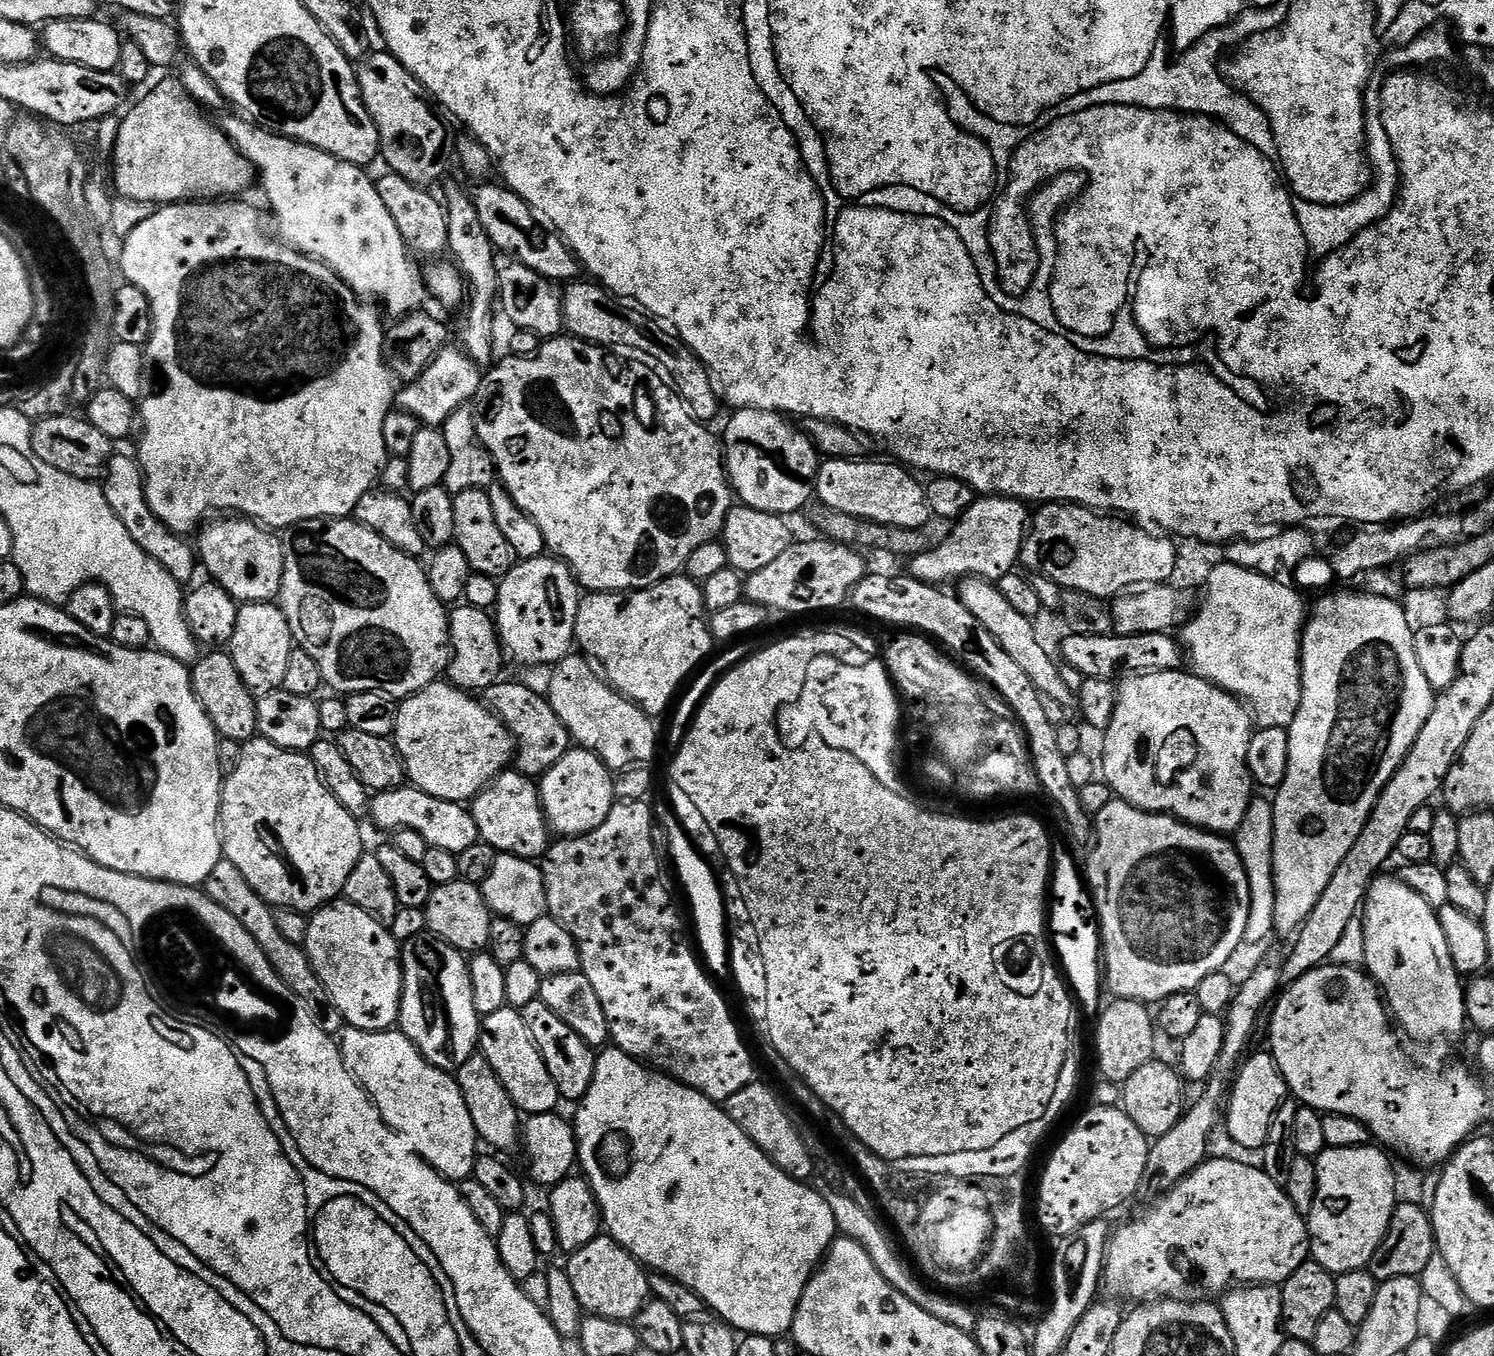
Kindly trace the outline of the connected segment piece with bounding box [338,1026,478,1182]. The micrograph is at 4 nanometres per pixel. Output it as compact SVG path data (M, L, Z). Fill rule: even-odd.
M348 1026L340 1033L338 1043L346 1070L350 1070L354 1079L363 1086L365 1094L374 1102L386 1123L398 1134L405 1136L414 1146L416 1153L439 1176L453 1182L469 1179L476 1165L478 1137L474 1119L471 1118L466 1098L459 1089L457 1077L434 1066L416 1049L414 1042L410 1042L410 1038L406 1038L399 1030L367 1032Z

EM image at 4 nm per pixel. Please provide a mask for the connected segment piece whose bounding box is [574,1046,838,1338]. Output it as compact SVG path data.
M608 1046L597 1055L590 1090L579 1100L577 1108L580 1109L574 1115L574 1127L578 1164L581 1169L584 1167L583 1175L600 1203L600 1215L607 1235L619 1242L645 1269L685 1284L711 1311L712 1308L716 1311L713 1313L719 1319L732 1325L737 1333L773 1338L780 1338L783 1332L785 1335L792 1327L810 1278L821 1267L828 1249L832 1247L832 1241L838 1236L834 1214L827 1199L808 1188L812 1186L807 1183L790 1178L782 1170L778 1170L778 1166L774 1166L774 1162L770 1162L770 1158L766 1158L766 1154L758 1150L758 1146L754 1146L754 1142L750 1142L750 1138L746 1138L746 1134L742 1134L738 1126L734 1126L734 1122L717 1101L706 1098L701 1092L695 1092L659 1070L645 1066L633 1056L628 1056L621 1048Z

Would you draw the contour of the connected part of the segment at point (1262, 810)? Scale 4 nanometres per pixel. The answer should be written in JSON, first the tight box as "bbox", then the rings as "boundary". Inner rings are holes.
{"bbox":[1234,799,1274,945],"boundary":[[[1252,799],[1246,810],[1246,818],[1242,818],[1240,829],[1234,833],[1234,843],[1249,882],[1249,918],[1246,922],[1244,938],[1249,945],[1260,944],[1274,932],[1274,878],[1272,877],[1274,804],[1271,799]]]}

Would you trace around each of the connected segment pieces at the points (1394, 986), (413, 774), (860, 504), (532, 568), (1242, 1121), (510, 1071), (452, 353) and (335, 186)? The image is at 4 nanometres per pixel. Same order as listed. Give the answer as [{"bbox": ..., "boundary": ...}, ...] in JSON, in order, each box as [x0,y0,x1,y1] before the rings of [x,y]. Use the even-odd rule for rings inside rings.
[{"bbox":[1363,876,1466,1044],"boundary":[[[1377,876],[1364,897],[1363,967],[1376,981],[1395,1027],[1405,1037],[1408,1035],[1420,1044],[1436,1044],[1439,1040],[1456,1044],[1466,1027],[1466,988],[1454,966],[1454,958],[1450,958],[1442,922],[1437,909],[1426,903],[1409,884],[1392,876]]]},{"bbox":[394,682,514,804],"boundary":[[[437,682],[399,701],[394,739],[404,760],[407,779],[434,798],[455,804],[471,802],[513,763],[514,741],[500,717],[449,682]]]},{"bbox":[815,459,933,528],"boundary":[[[825,459],[816,475],[815,499],[817,501],[820,499],[819,503],[825,508],[838,510],[842,514],[850,514],[859,520],[869,520],[875,524],[898,526],[899,528],[924,528],[933,519],[930,506],[924,500],[924,484],[921,481],[916,481],[917,477],[907,467],[901,466],[899,463],[887,462],[888,464],[883,464],[880,460],[868,459]]]},{"bbox":[494,554,582,666],"boundary":[[[545,554],[533,560],[522,560],[499,581],[494,607],[496,630],[507,655],[516,664],[551,666],[573,651],[576,638],[576,615],[582,589],[571,568],[563,560]]]},{"bbox":[1226,1050,1289,1150],"boundary":[[[1264,1050],[1250,1056],[1239,1065],[1230,1085],[1226,1097],[1226,1124],[1228,1120],[1228,1136],[1238,1147],[1260,1150],[1266,1142],[1266,1134],[1270,1134],[1270,1122],[1274,1122],[1274,1114],[1284,1103],[1289,1090],[1271,1051]]]},{"bbox":[478,1006,561,1116],"boundary":[[[506,1006],[495,1014],[483,1017],[478,1052],[490,1062],[490,1066],[494,1066],[494,1074],[502,1078],[502,1086],[506,1086],[508,1097],[521,1113],[537,1116],[557,1111],[556,1104],[561,1103],[558,1086],[554,1086],[554,1078],[550,1078],[546,1062],[542,1062],[542,1054],[526,1026],[523,1011]]]},{"bbox":[394,346,482,426],"boundary":[[[445,346],[430,362],[430,366],[417,380],[405,383],[395,393],[394,400],[399,411],[414,414],[424,426],[443,426],[454,410],[471,405],[476,398],[482,379],[481,365],[475,364],[463,350]]]},{"bbox":[222,114,426,318],"boundary":[[[236,114],[222,124],[222,131],[258,173],[258,184],[264,187],[264,196],[276,215],[276,224],[280,227],[278,236],[283,243],[295,252],[313,256],[330,266],[357,296],[375,302],[392,318],[408,316],[423,305],[420,303],[426,300],[426,285],[422,268],[415,264],[417,261],[410,255],[402,234],[398,234],[398,226],[394,226],[394,218],[390,218],[390,210],[386,210],[386,202],[382,202],[378,194],[376,180],[368,177],[361,165],[334,158],[314,146],[291,140],[289,136],[257,126]]]}]

